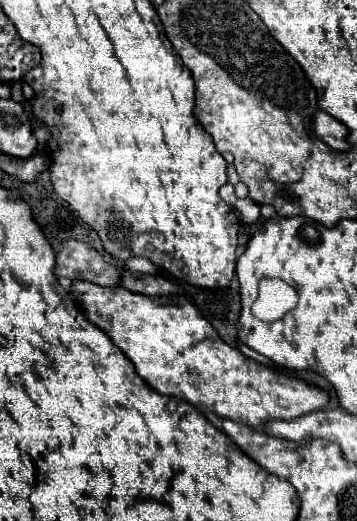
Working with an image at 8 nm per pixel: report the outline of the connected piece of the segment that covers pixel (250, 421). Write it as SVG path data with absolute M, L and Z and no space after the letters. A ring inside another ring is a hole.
M73 281L71 295L81 305L81 311L87 315L87 319L113 339L113 343L133 361L143 381L161 395L183 399L191 405L199 405L201 411L213 411L223 419L239 421L255 429L259 429L265 421L271 419L295 419L303 413L323 409L329 401L329 395L325 391L309 385L307 381L279 375L271 367L257 363L227 345L211 327L211 323L197 315L197 307L183 295L147 297L141 293L131 293L119 285L101 287L87 281Z

